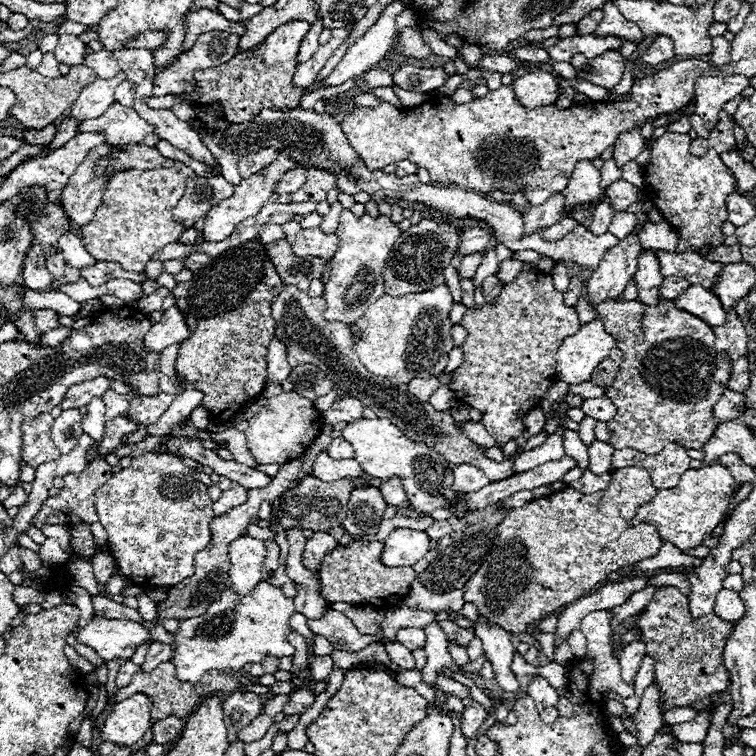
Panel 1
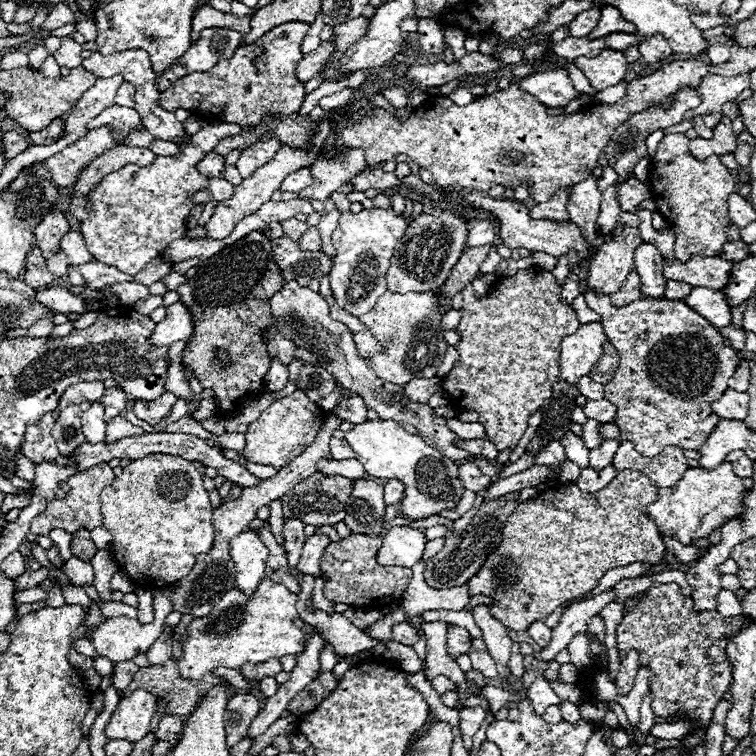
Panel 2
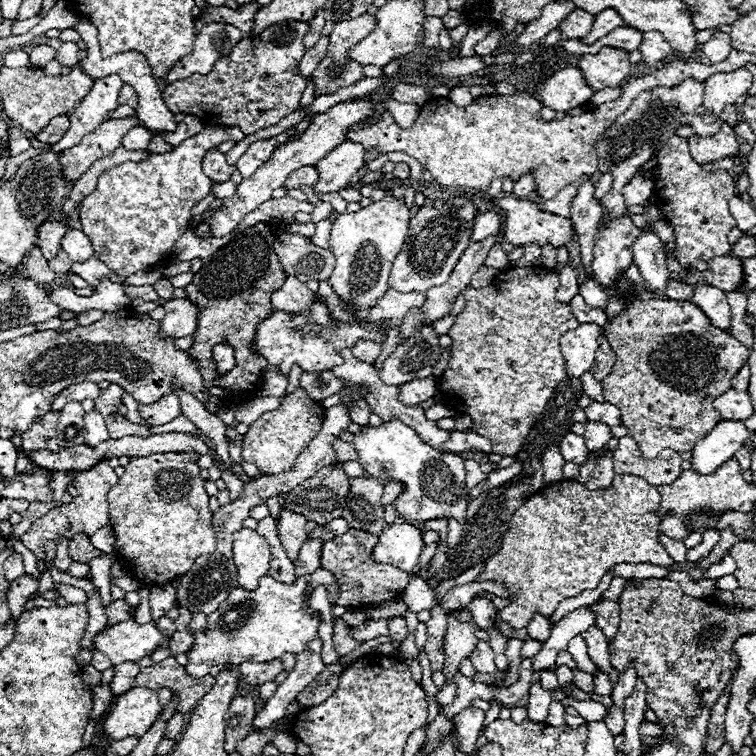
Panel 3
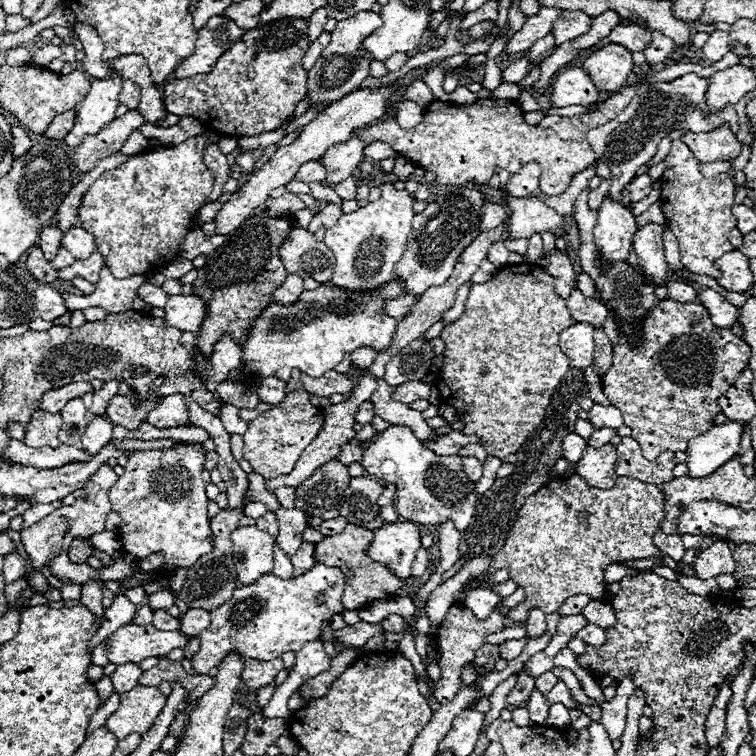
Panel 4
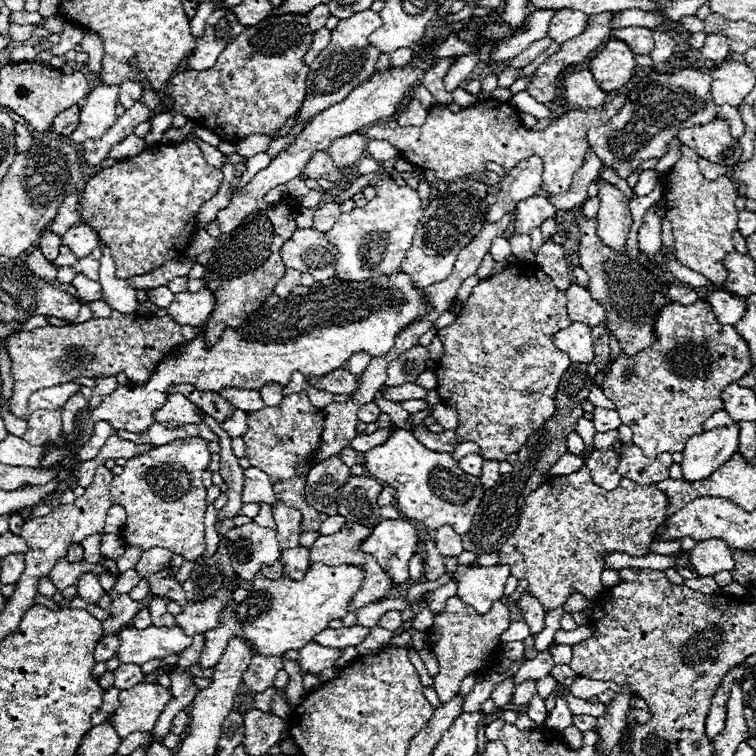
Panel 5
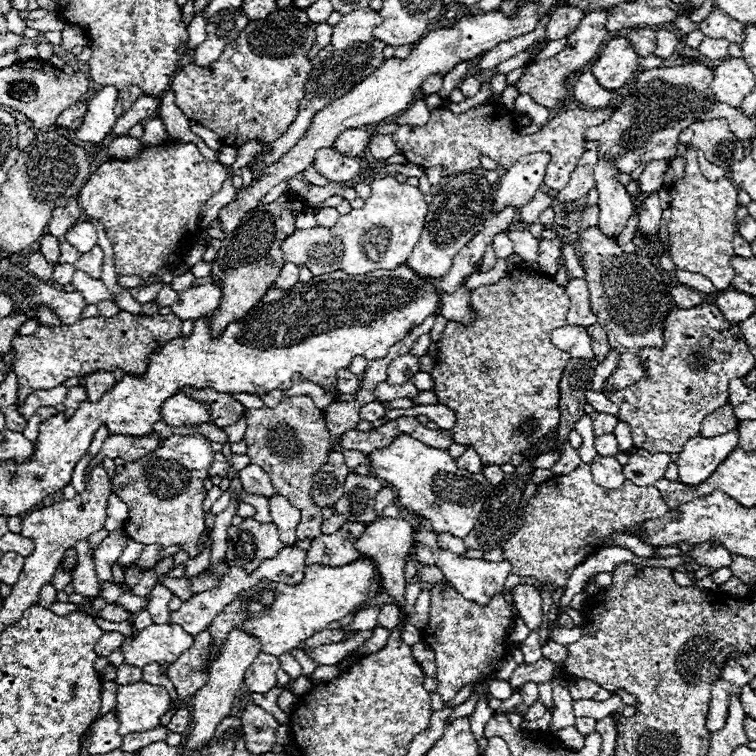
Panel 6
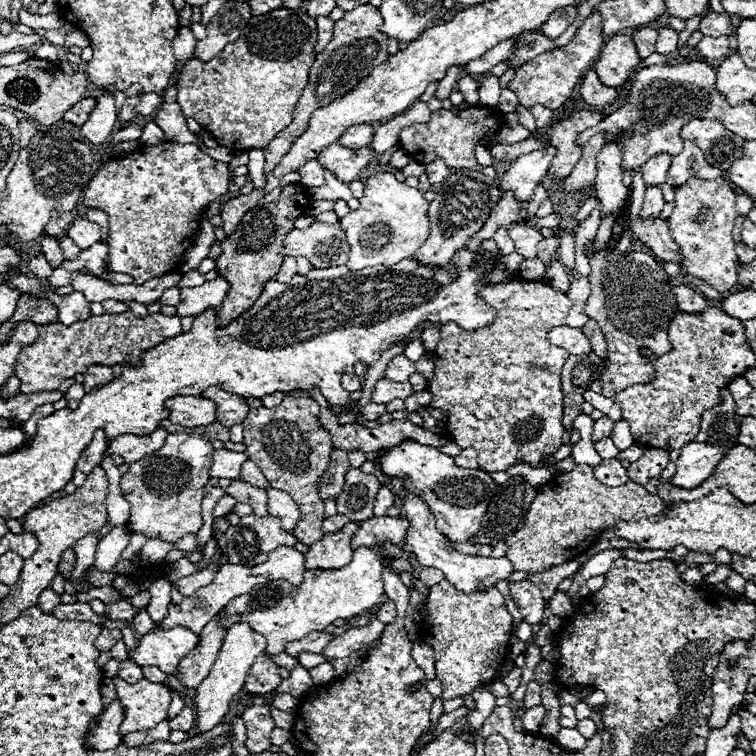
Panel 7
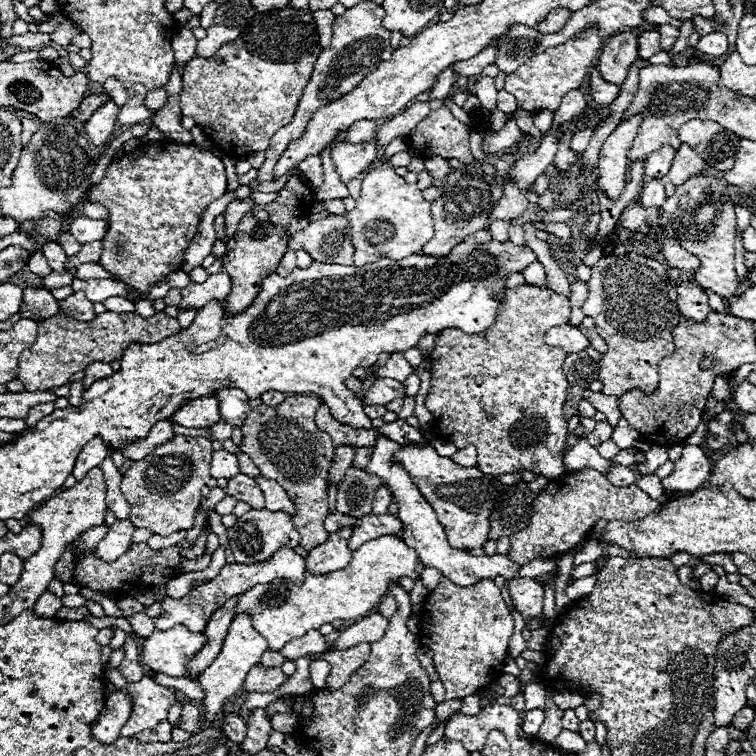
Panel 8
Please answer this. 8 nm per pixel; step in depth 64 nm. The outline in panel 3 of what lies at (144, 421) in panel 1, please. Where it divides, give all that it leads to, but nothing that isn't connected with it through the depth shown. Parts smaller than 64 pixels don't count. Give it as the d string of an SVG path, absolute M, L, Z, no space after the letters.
M166 394L164 398L156 400L154 404L140 404L138 414L150 426L160 426L160 424L172 422L174 418L178 418L182 414L180 398L176 394Z

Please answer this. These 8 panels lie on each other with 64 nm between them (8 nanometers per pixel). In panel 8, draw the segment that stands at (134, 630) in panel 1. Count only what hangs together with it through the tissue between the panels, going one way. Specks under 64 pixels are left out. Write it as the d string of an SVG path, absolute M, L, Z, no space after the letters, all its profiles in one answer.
M174 626L170 630L156 630L144 638L140 650L140 662L160 674L184 678L186 662L206 644L204 634L186 630L186 626Z

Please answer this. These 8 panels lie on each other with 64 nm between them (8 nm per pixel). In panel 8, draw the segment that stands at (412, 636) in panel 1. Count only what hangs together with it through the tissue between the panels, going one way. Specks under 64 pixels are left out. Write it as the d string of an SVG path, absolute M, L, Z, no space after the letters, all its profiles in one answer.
M384 596L380 600L380 606L378 606L378 612L384 616L384 618L392 618L396 614L396 600L392 596Z

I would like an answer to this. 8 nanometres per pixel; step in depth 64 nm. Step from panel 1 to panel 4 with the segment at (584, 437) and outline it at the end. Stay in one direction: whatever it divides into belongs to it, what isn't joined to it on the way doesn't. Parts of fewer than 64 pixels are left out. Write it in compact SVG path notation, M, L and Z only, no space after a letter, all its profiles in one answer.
M594 428L592 436L586 440L592 448L600 448L604 444L608 444L612 438L616 436L616 430L608 430L608 428Z

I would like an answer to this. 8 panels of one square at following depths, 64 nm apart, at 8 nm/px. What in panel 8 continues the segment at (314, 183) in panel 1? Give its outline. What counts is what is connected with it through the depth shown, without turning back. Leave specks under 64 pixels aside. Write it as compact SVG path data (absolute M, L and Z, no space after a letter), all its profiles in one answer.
M376 120L354 122L352 128L348 128L348 132L346 132L346 140L344 140L344 142L374 142L374 138L376 138L376 130L378 130Z

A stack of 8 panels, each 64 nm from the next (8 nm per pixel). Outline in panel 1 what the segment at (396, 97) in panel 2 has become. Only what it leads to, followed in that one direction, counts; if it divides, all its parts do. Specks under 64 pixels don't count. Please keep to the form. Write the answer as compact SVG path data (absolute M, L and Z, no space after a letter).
M388 86L388 88L370 88L370 90L368 90L368 94L378 96L378 98L382 98L382 100L386 100L386 102L390 102L390 104L394 104L394 106L402 108L402 106L400 106L400 102L398 102L398 98L394 96L394 92L392 92L392 88L390 88L390 86Z

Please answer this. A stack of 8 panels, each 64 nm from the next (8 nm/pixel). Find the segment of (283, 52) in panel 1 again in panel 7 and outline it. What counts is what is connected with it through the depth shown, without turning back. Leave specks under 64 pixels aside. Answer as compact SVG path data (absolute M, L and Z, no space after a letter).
M278 8L264 16L254 16L242 30L236 42L230 42L210 62L198 62L196 58L184 62L176 80L180 104L186 118L194 118L204 130L208 130L220 146L230 148L234 154L242 150L264 150L280 130L294 120L294 106L308 84L308 70L314 64L316 46L316 22L300 8Z

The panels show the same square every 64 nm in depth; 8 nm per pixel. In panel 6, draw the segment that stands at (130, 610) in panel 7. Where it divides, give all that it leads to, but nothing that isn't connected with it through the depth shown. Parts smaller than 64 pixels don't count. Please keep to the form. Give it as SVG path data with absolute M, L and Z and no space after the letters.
M91 603L80 605L80 608L96 617L100 617L111 622L127 621L131 617L131 614L116 604L107 604L106 607L100 611L93 609Z

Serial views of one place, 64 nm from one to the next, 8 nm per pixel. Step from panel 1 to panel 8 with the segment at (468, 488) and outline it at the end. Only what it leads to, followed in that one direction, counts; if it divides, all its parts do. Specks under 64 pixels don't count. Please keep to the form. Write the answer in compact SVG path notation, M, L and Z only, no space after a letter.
M466 446L466 448L458 450L458 452L452 456L452 460L454 460L456 464L460 464L460 466L476 466L476 464L478 464L478 460L476 460L476 448L474 448L474 446Z

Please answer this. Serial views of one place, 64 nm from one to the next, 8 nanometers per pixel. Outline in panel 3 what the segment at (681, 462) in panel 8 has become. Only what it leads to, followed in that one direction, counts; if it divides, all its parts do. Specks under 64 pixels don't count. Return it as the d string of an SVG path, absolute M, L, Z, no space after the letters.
M722 420L692 448L692 468L700 474L710 474L728 462L740 446L748 446L748 450L754 452L746 426L738 420Z

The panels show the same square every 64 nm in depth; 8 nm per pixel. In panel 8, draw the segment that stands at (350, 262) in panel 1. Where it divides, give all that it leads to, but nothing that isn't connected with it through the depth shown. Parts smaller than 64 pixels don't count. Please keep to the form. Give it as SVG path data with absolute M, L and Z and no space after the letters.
M376 168L362 178L358 206L346 212L346 220L354 244L354 266L372 264L378 258L406 258L422 250L422 246L434 236L430 202L424 200L416 184L406 184L392 168Z

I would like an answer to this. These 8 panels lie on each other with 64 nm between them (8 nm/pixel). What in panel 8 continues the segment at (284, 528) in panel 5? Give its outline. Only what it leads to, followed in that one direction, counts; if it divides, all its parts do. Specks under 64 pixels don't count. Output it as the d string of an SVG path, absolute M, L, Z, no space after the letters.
M260 476L256 482L258 482L260 490L264 490L266 510L284 510L286 514L296 516L296 506L292 504L292 500L288 498L288 494L274 480L268 480L268 478Z

